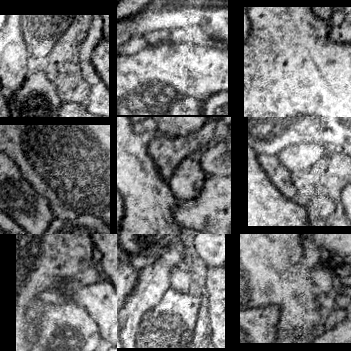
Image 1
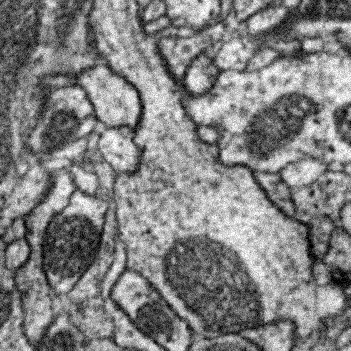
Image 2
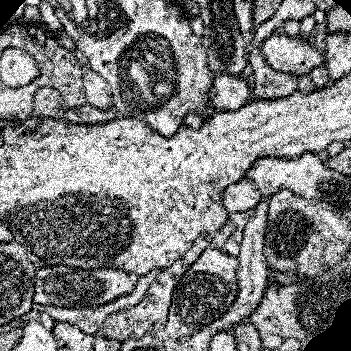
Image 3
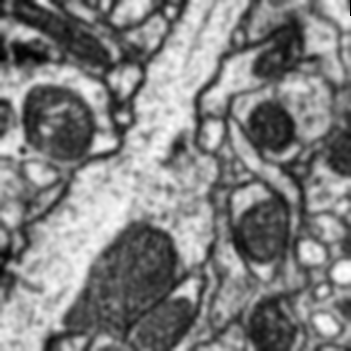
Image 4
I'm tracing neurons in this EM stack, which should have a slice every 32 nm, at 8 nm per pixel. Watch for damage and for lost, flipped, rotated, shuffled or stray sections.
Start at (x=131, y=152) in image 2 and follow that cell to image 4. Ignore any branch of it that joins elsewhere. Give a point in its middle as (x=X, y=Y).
(x=211, y=131)

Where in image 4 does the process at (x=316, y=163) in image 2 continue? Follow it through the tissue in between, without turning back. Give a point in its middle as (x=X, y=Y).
(x=41, y=174)

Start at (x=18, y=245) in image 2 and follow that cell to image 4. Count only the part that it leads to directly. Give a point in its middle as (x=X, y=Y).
(x=309, y=253)

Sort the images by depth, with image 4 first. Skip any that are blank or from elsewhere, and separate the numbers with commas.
4, 3, 1, 2

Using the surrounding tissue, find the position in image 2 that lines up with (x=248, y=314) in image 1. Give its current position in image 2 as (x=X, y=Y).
(x=261, y=334)

